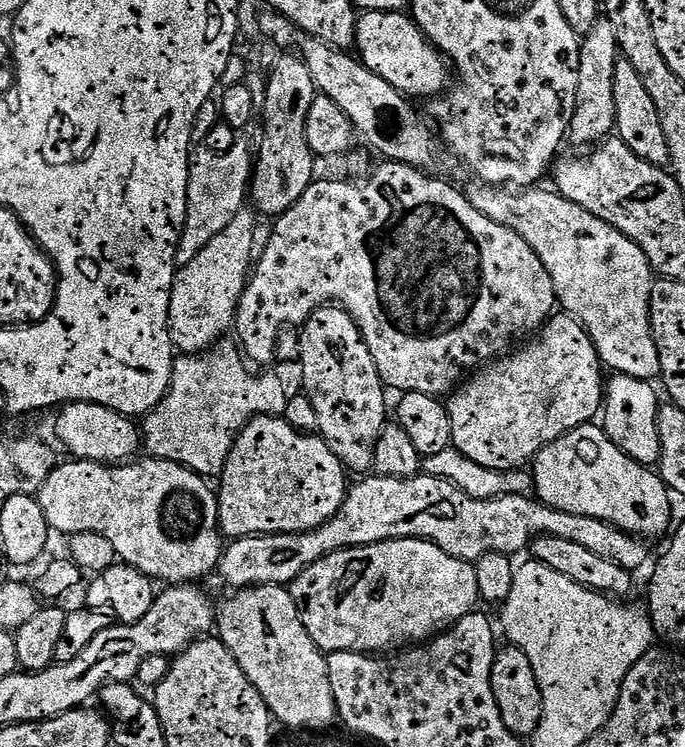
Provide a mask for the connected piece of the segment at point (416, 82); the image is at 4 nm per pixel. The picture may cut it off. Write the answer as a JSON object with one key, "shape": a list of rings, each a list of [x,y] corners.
{"shape":[[[378,10],[365,11],[360,20],[360,38],[358,34],[358,44],[360,40],[360,60],[361,63],[382,78],[390,82],[395,89],[409,98],[426,95],[430,88],[442,88],[448,80],[448,64],[445,57],[437,51],[429,42],[424,32],[417,27],[414,20],[409,15],[401,11],[380,12]]]}

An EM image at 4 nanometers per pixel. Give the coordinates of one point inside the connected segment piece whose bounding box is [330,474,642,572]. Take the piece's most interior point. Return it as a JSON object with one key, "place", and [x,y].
{"place":[380,507]}

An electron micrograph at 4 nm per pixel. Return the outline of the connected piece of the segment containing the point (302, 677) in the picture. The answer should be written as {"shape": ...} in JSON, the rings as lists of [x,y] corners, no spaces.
{"shape":[[[256,584],[241,587],[236,594],[218,608],[218,636],[258,694],[262,694],[273,717],[294,730],[326,730],[335,724],[336,702],[328,684],[326,658],[301,622],[291,591],[279,584]]]}

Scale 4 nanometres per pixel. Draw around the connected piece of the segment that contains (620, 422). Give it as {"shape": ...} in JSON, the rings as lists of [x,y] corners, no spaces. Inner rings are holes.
{"shape":[[[619,374],[606,384],[606,399],[602,404],[602,427],[608,436],[630,458],[645,466],[652,466],[661,459],[658,403],[653,385],[647,380]]]}

